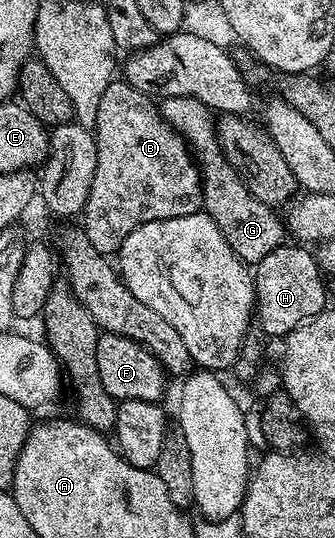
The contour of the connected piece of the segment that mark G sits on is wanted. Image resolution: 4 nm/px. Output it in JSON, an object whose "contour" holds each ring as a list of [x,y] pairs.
{"contour":[[[164,98],[160,102],[160,113],[162,119],[168,122],[179,136],[186,139],[202,176],[202,210],[214,221],[216,228],[220,228],[220,232],[224,236],[224,240],[228,240],[232,252],[236,252],[236,256],[240,256],[242,262],[256,264],[260,260],[264,260],[264,256],[268,256],[268,252],[283,245],[288,231],[279,211],[273,206],[256,200],[256,196],[252,196],[252,192],[244,184],[242,177],[232,168],[232,164],[228,164],[228,160],[220,148],[215,111],[209,110],[203,102],[195,98]]]}

